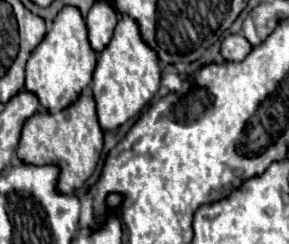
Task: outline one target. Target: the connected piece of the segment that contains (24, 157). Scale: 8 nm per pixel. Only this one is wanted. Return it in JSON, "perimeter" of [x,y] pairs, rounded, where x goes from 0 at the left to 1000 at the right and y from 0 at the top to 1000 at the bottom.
{"perimeter":[[[280,385],[273,410],[246,426],[239,443],[225,443],[218,459],[197,459],[197,467],[128,459],[121,475],[107,475],[107,492],[93,492],[73,541],[59,648],[80,672],[114,672],[114,680],[190,672],[204,689],[197,787],[253,795],[322,713],[343,664],[349,615],[356,615],[356,533],[343,525],[343,500],[336,500],[329,418],[315,410],[315,385]]]}

